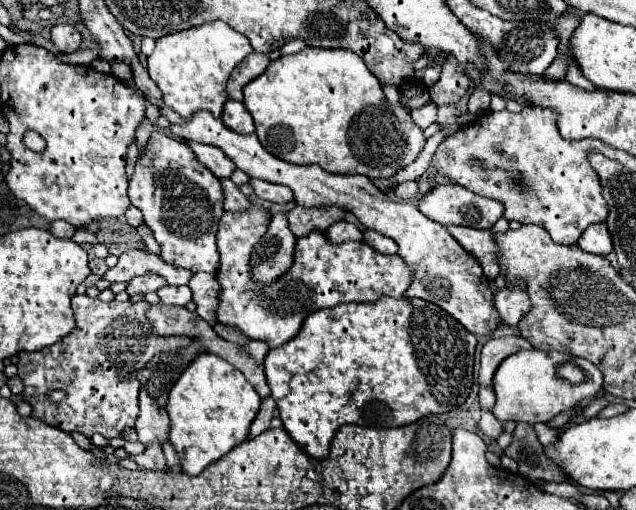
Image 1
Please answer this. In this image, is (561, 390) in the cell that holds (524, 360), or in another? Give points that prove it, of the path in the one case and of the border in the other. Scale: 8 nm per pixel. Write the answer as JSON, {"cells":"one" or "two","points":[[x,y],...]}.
{"cells":"one","points":[[541,376]]}

